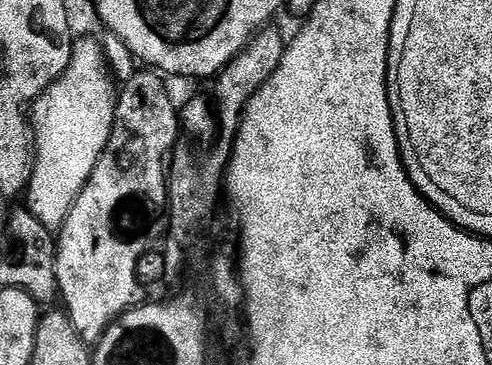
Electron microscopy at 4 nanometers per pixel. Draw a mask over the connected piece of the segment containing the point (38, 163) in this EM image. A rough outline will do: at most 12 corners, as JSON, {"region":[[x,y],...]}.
{"region":[[101,41],[31,105],[28,209],[59,229],[116,121]]}

